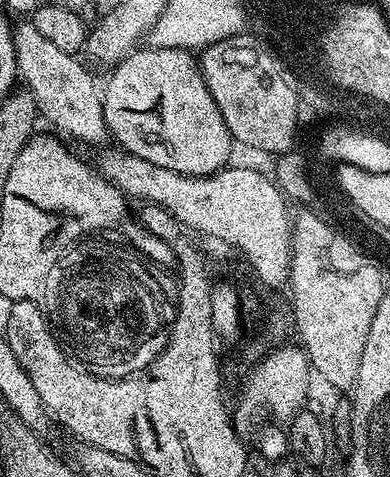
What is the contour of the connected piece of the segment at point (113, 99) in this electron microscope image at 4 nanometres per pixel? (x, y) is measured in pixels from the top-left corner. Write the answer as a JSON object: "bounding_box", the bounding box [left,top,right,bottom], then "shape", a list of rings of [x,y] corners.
{"bounding_box":[101,45,231,175],"shape":[[[146,45],[131,51],[111,71],[101,98],[107,129],[121,150],[184,175],[213,175],[231,162],[230,130],[220,117],[220,109],[216,109],[216,101],[212,101],[212,93],[208,93],[199,60],[191,52]]]}

